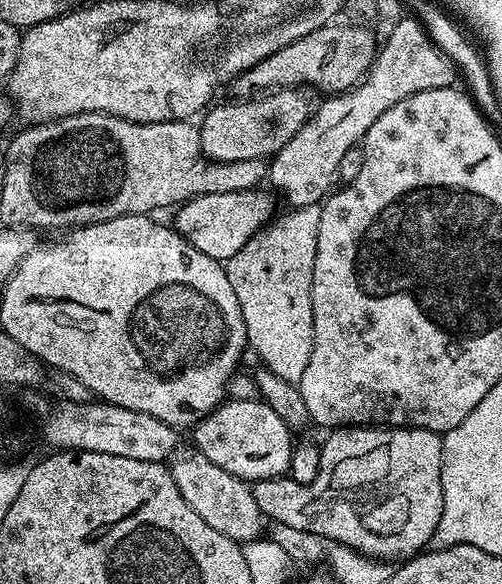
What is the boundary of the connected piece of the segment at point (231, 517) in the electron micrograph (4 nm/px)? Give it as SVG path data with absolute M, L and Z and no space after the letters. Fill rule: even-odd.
M196 451L183 454L171 465L171 472L175 487L179 487L179 495L187 499L187 507L191 507L191 511L195 511L203 523L215 527L215 531L238 543L254 541L262 536L267 521L255 503L250 482L223 471L223 467L215 467L215 463Z

